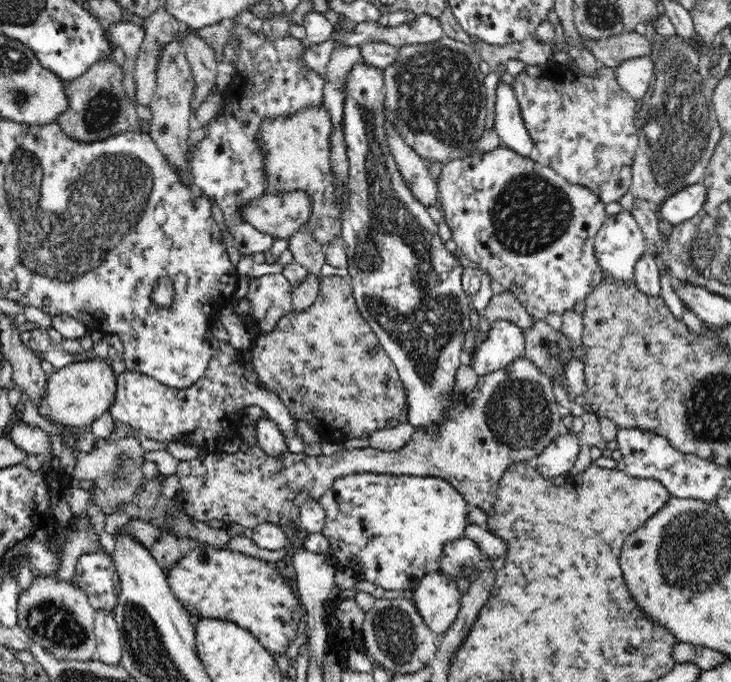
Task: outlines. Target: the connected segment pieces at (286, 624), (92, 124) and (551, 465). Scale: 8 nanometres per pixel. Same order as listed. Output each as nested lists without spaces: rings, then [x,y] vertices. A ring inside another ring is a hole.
[[[210,545],[190,551],[168,572],[172,592],[196,618],[233,622],[249,630],[270,654],[286,654],[300,632],[307,611],[278,566],[263,559]]]
[[[102,57],[78,78],[64,82],[69,106],[58,118],[57,123],[62,127],[62,131],[70,138],[84,142],[101,141],[126,131],[140,133],[141,120],[136,113],[136,107],[132,104],[130,94],[124,88],[124,77],[122,65],[110,57]]]
[[[573,432],[558,435],[534,460],[535,470],[546,480],[567,475],[574,466],[580,442]]]

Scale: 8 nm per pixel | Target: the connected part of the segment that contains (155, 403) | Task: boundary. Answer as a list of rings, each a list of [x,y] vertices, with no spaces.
[[[221,343],[214,350],[214,358],[210,360],[208,368],[203,376],[194,382],[194,385],[184,389],[174,389],[161,384],[156,378],[147,376],[142,372],[126,369],[116,378],[116,396],[109,406],[107,413],[116,421],[126,424],[127,428],[133,427],[140,431],[146,438],[162,442],[181,442],[188,445],[196,444],[203,454],[221,452],[226,440],[238,438],[242,427],[242,409],[245,406],[260,406],[279,428],[279,432],[285,438],[288,452],[294,454],[304,453],[307,447],[304,436],[296,431],[296,417],[290,413],[290,409],[282,402],[282,399],[267,389],[249,384],[244,375],[244,367],[241,363],[241,353],[229,343]]]

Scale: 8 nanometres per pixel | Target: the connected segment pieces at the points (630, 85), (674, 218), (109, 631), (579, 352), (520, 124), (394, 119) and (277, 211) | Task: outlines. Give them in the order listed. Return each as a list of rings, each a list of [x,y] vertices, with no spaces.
[[[630,58],[624,64],[616,67],[618,83],[624,91],[637,99],[647,99],[650,93],[650,85],[653,84],[655,64],[653,58]]]
[[[703,183],[686,186],[668,198],[660,210],[662,216],[673,225],[694,218],[706,204],[706,186]]]
[[[95,609],[96,658],[108,664],[118,664],[122,656],[122,643],[113,610]]]
[[[534,321],[523,330],[523,335],[525,353],[522,357],[544,371],[552,381],[566,387],[565,370],[570,362],[584,358],[584,345],[572,343],[562,329],[552,329],[545,321]]]
[[[499,84],[496,88],[495,130],[502,146],[525,158],[535,157],[536,148],[525,127],[516,95],[511,85]]]
[[[444,36],[430,45],[407,45],[401,48],[398,62],[383,69],[386,83],[387,120],[400,138],[425,161],[436,162],[440,167],[453,160],[464,160],[476,155],[476,142],[486,132],[486,73],[481,72],[478,63],[481,57],[468,44],[456,42]]]
[[[301,190],[284,194],[262,194],[237,208],[237,215],[264,234],[288,239],[303,230],[312,201]]]

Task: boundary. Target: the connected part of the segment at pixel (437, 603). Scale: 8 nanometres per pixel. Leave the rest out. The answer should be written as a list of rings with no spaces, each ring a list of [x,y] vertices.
[[[439,570],[425,574],[412,590],[411,601],[433,633],[444,634],[461,607],[455,581]]]

